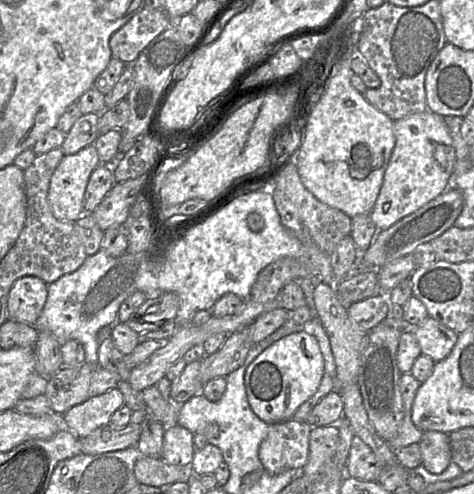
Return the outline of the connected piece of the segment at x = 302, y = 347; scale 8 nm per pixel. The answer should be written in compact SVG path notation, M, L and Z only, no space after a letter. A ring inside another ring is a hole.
M309 330L291 333L268 346L247 367L244 385L248 403L252 411L267 424L288 420L303 402L315 394L324 374L324 359L315 336Z

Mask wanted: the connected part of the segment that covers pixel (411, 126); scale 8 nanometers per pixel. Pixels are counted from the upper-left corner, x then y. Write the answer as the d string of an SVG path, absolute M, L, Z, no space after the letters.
M429 110L393 121L395 146L370 212L378 231L386 230L433 200L451 185L455 148L444 117Z

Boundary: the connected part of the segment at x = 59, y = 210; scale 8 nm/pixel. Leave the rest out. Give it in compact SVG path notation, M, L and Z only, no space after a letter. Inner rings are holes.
M94 144L75 154L64 155L54 170L48 191L48 203L53 215L63 221L76 222L84 214L84 193L92 171L100 164Z

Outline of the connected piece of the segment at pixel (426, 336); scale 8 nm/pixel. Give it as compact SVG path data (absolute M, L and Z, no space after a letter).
M430 316L413 329L423 355L435 363L444 360L453 350L458 334Z

